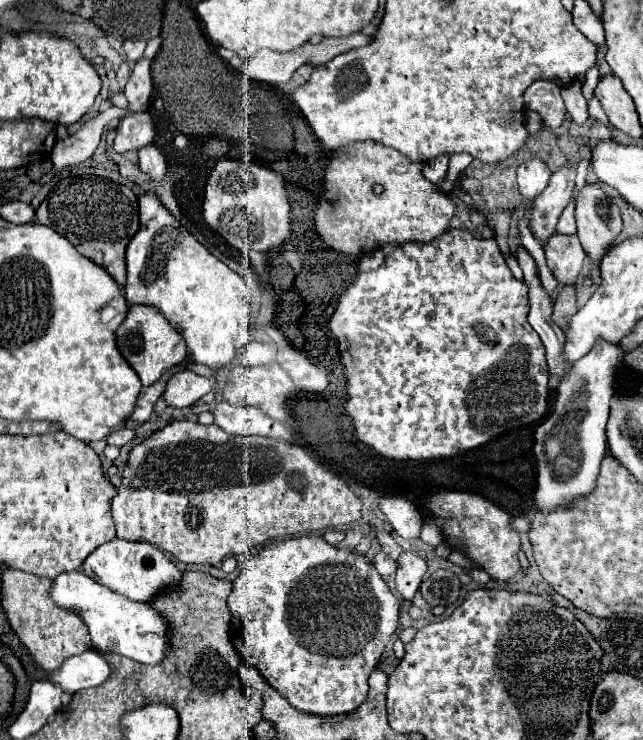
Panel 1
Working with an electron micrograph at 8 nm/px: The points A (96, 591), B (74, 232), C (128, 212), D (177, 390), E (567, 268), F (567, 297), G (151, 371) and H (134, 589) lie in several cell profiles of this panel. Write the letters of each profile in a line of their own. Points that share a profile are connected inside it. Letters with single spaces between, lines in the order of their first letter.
A
B C
D
E
F
G
H

